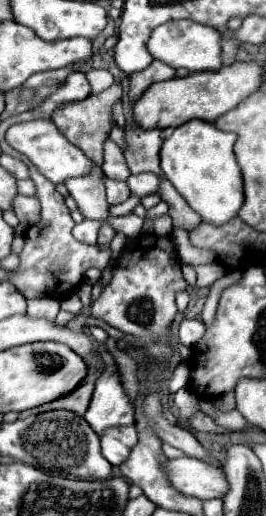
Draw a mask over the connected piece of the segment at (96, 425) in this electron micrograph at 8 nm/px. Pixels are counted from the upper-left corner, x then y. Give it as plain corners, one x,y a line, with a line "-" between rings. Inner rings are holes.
107,351
99,353
105,361
105,369
99,375
93,391
93,399
85,413
85,421
101,435
105,429
115,425
133,425
133,403
123,389
123,383
117,373
117,363

